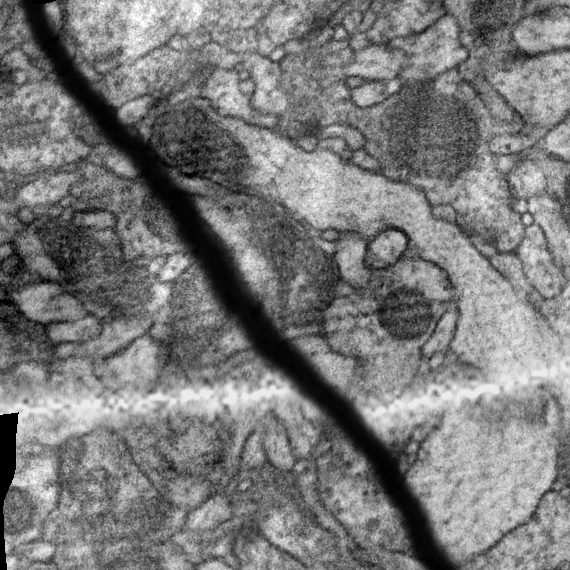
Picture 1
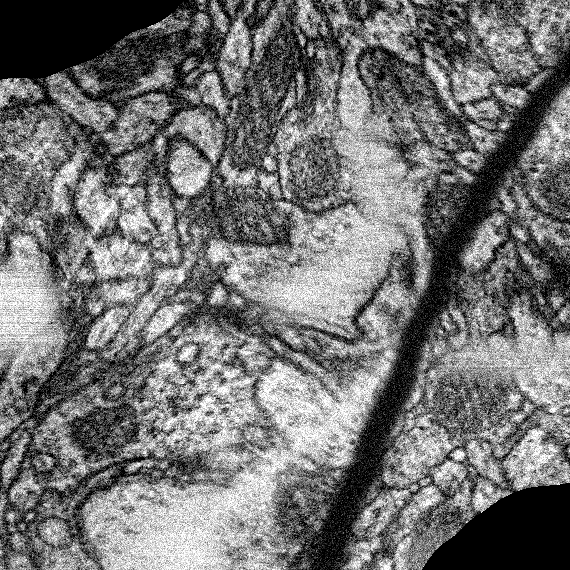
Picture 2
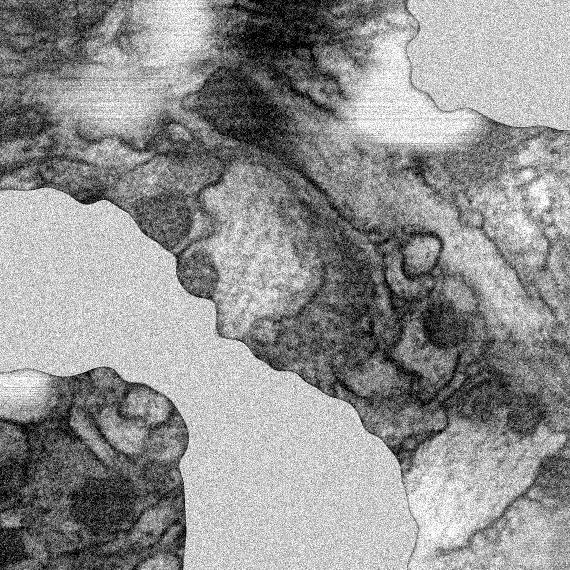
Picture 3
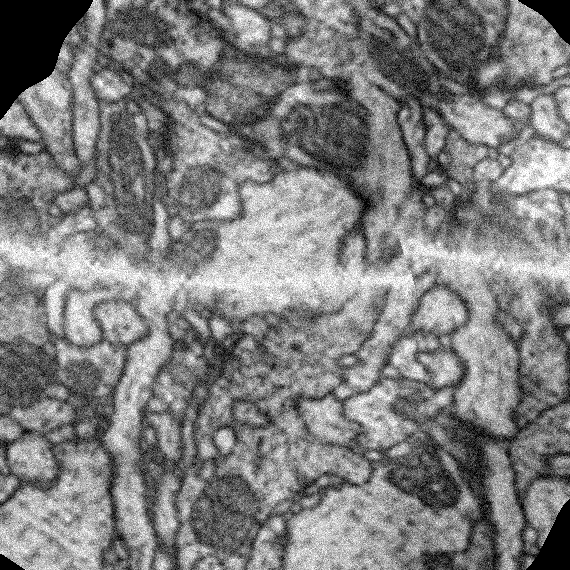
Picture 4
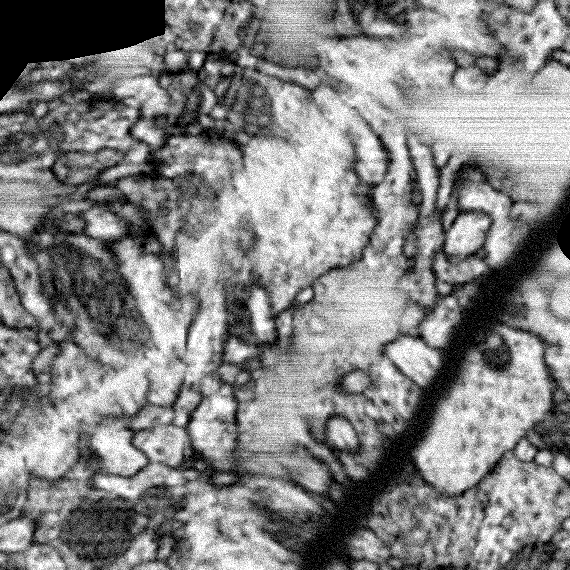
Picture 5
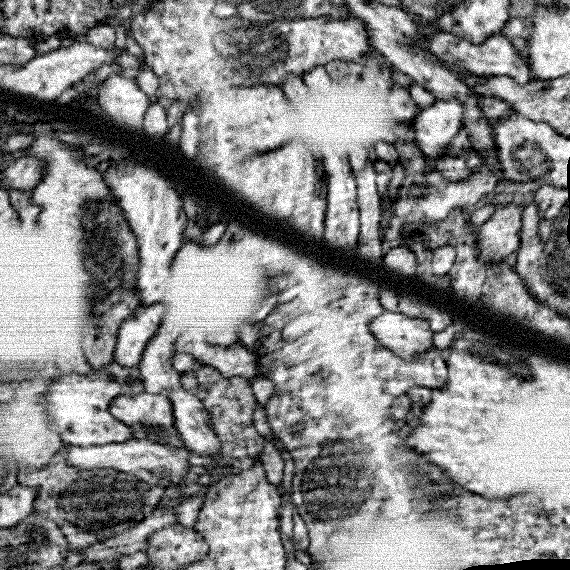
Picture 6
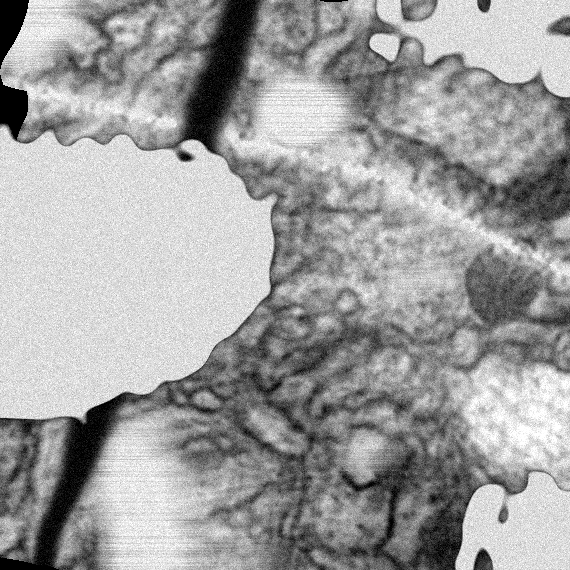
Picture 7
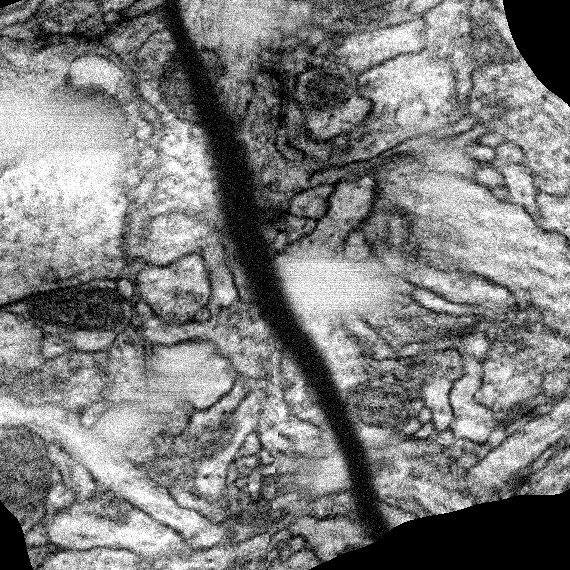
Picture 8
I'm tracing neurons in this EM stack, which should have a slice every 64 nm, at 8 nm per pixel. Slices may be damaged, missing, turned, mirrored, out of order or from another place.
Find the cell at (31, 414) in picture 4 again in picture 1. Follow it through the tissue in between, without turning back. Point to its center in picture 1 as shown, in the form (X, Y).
(217, 509)

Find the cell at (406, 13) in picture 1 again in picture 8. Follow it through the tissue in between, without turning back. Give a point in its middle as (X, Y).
(299, 569)

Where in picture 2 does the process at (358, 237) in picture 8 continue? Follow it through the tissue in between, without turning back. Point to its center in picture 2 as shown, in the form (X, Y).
(270, 185)

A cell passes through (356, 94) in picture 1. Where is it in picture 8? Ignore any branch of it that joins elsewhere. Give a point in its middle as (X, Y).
(253, 482)

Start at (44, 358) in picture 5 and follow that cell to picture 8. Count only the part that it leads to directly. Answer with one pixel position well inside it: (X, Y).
(512, 152)

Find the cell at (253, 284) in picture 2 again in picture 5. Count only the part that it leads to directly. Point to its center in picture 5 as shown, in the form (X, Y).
(313, 208)

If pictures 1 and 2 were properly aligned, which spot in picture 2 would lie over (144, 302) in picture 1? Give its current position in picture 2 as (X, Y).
(239, 162)

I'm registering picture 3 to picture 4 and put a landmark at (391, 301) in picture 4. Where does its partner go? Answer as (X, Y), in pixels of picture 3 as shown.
(358, 248)

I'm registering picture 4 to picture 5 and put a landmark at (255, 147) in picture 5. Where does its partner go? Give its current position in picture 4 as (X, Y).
(300, 172)

